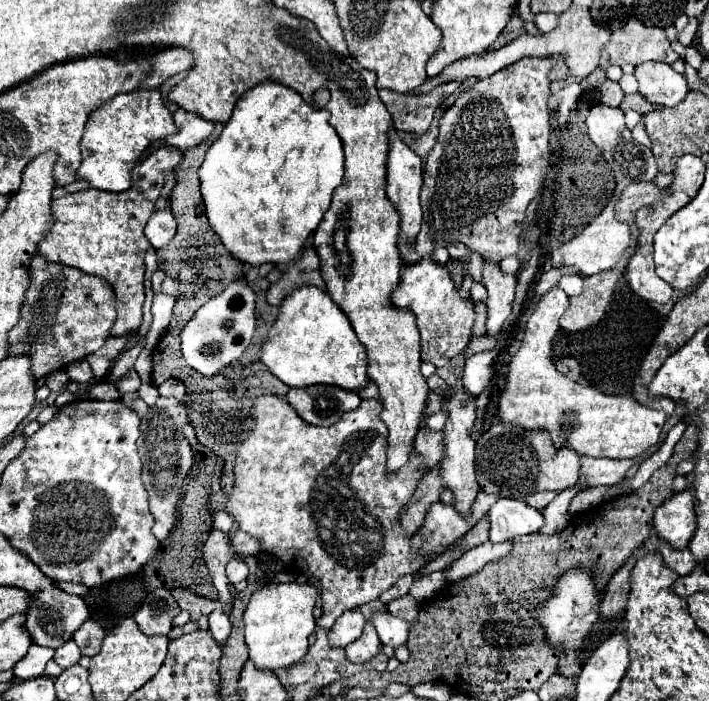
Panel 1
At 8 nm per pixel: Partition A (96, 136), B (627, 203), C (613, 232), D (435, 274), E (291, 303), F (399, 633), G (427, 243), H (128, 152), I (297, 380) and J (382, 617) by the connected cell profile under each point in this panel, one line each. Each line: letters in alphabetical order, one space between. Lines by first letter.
A H
B
C
D
E I
F J
G

